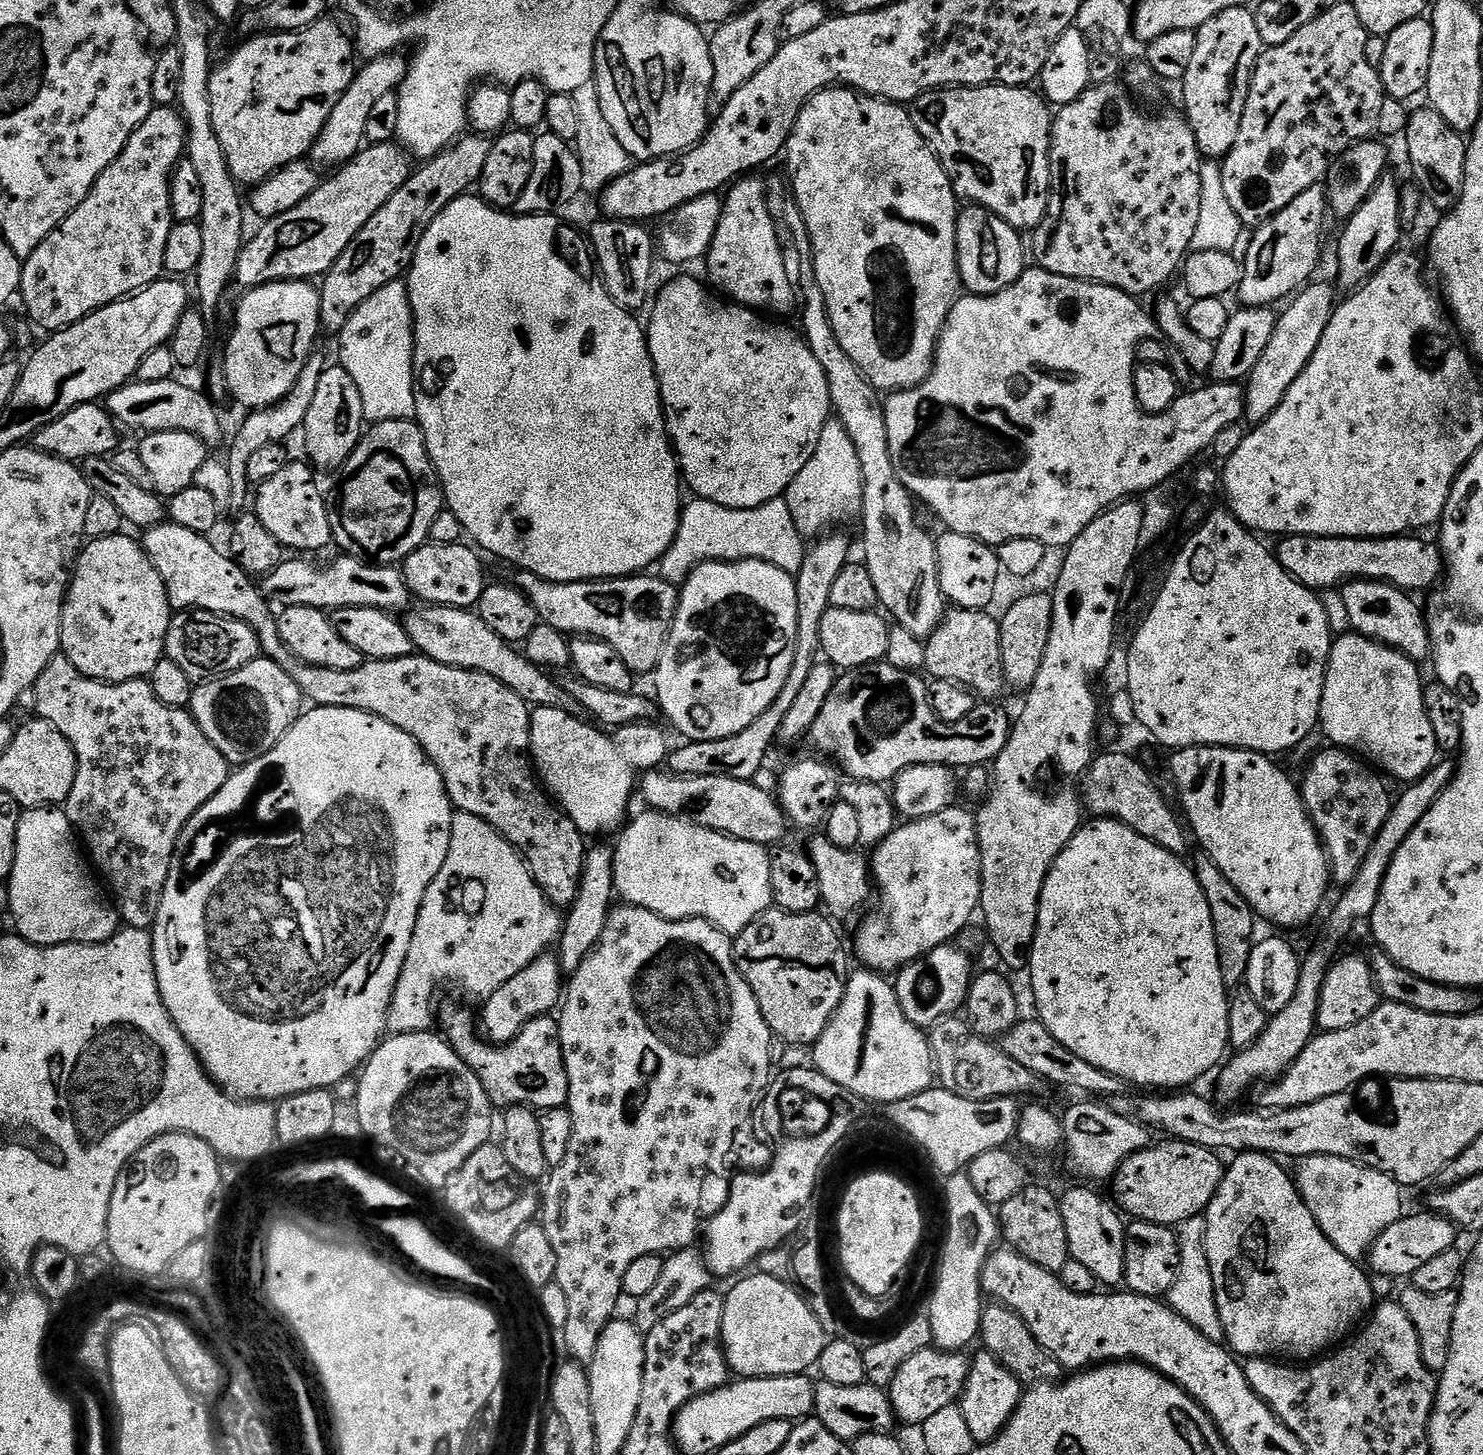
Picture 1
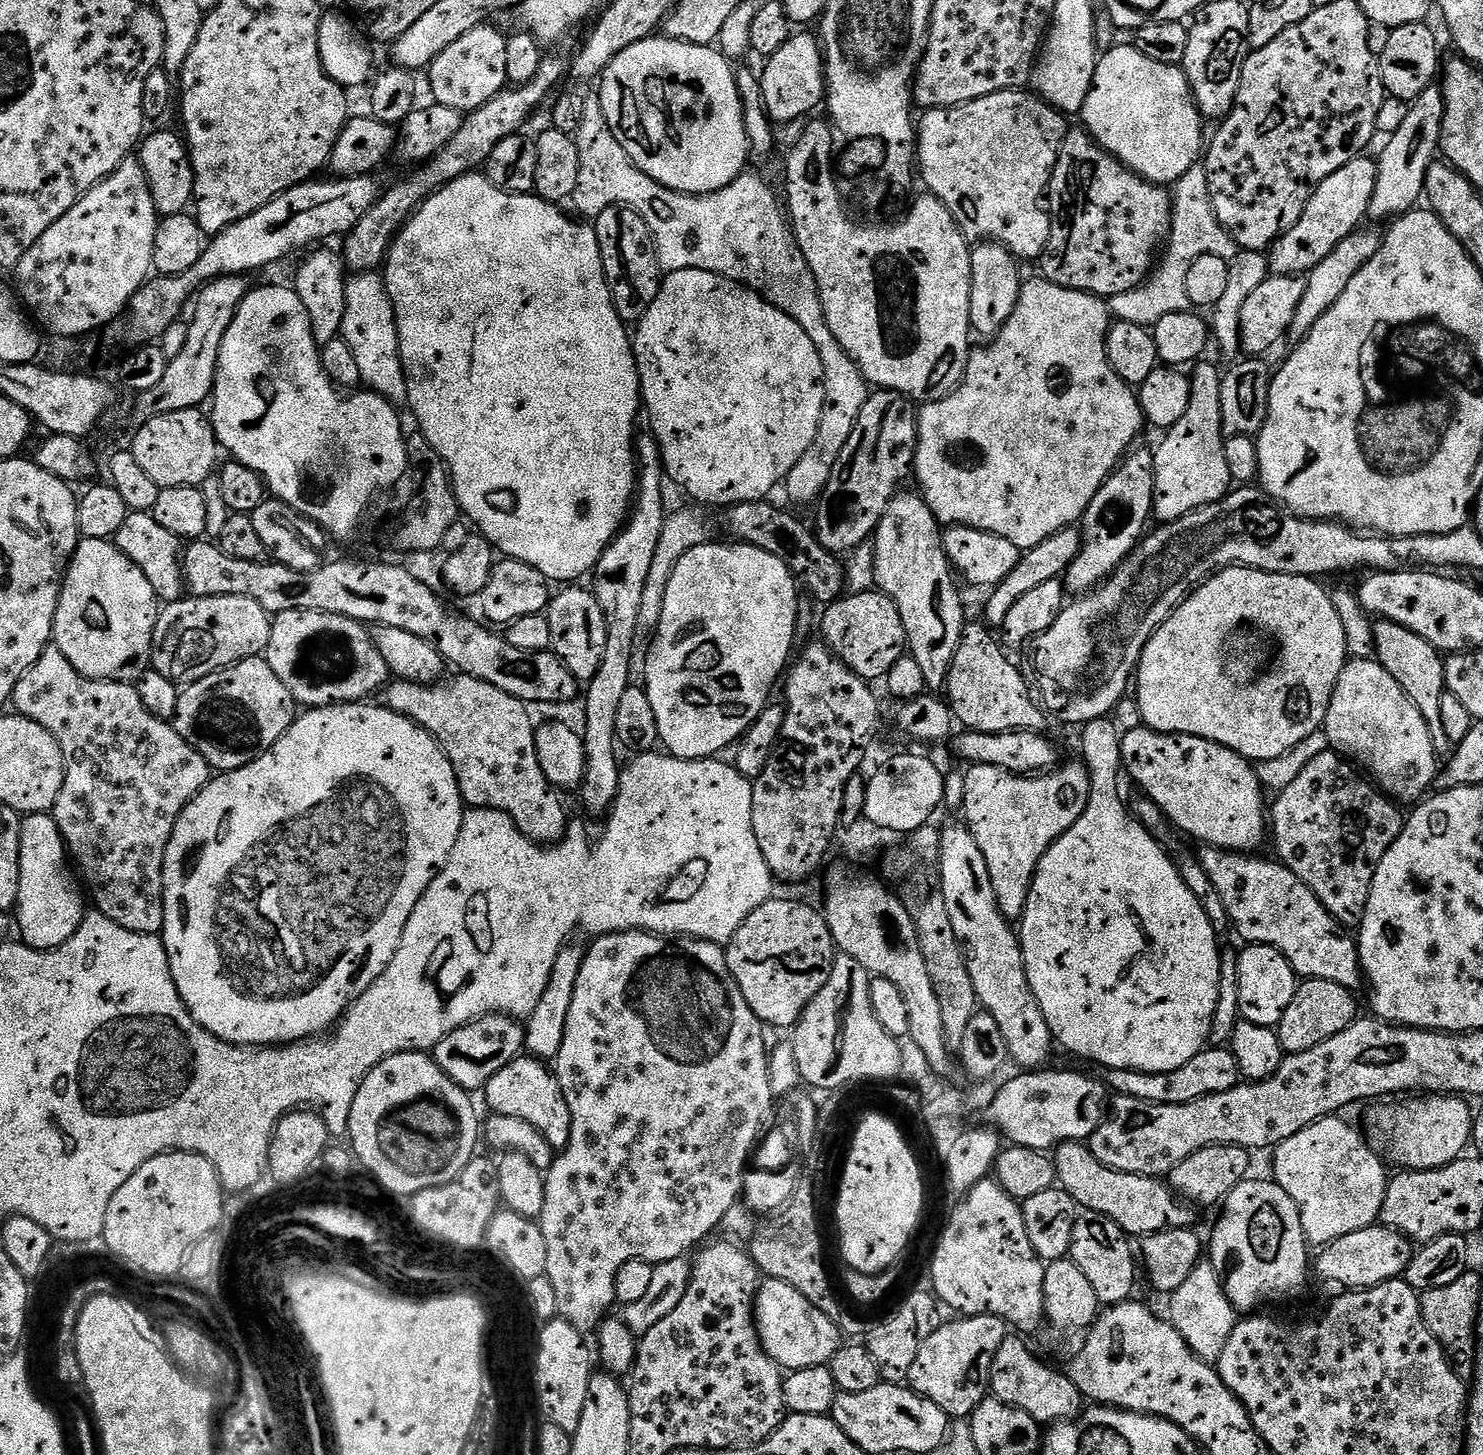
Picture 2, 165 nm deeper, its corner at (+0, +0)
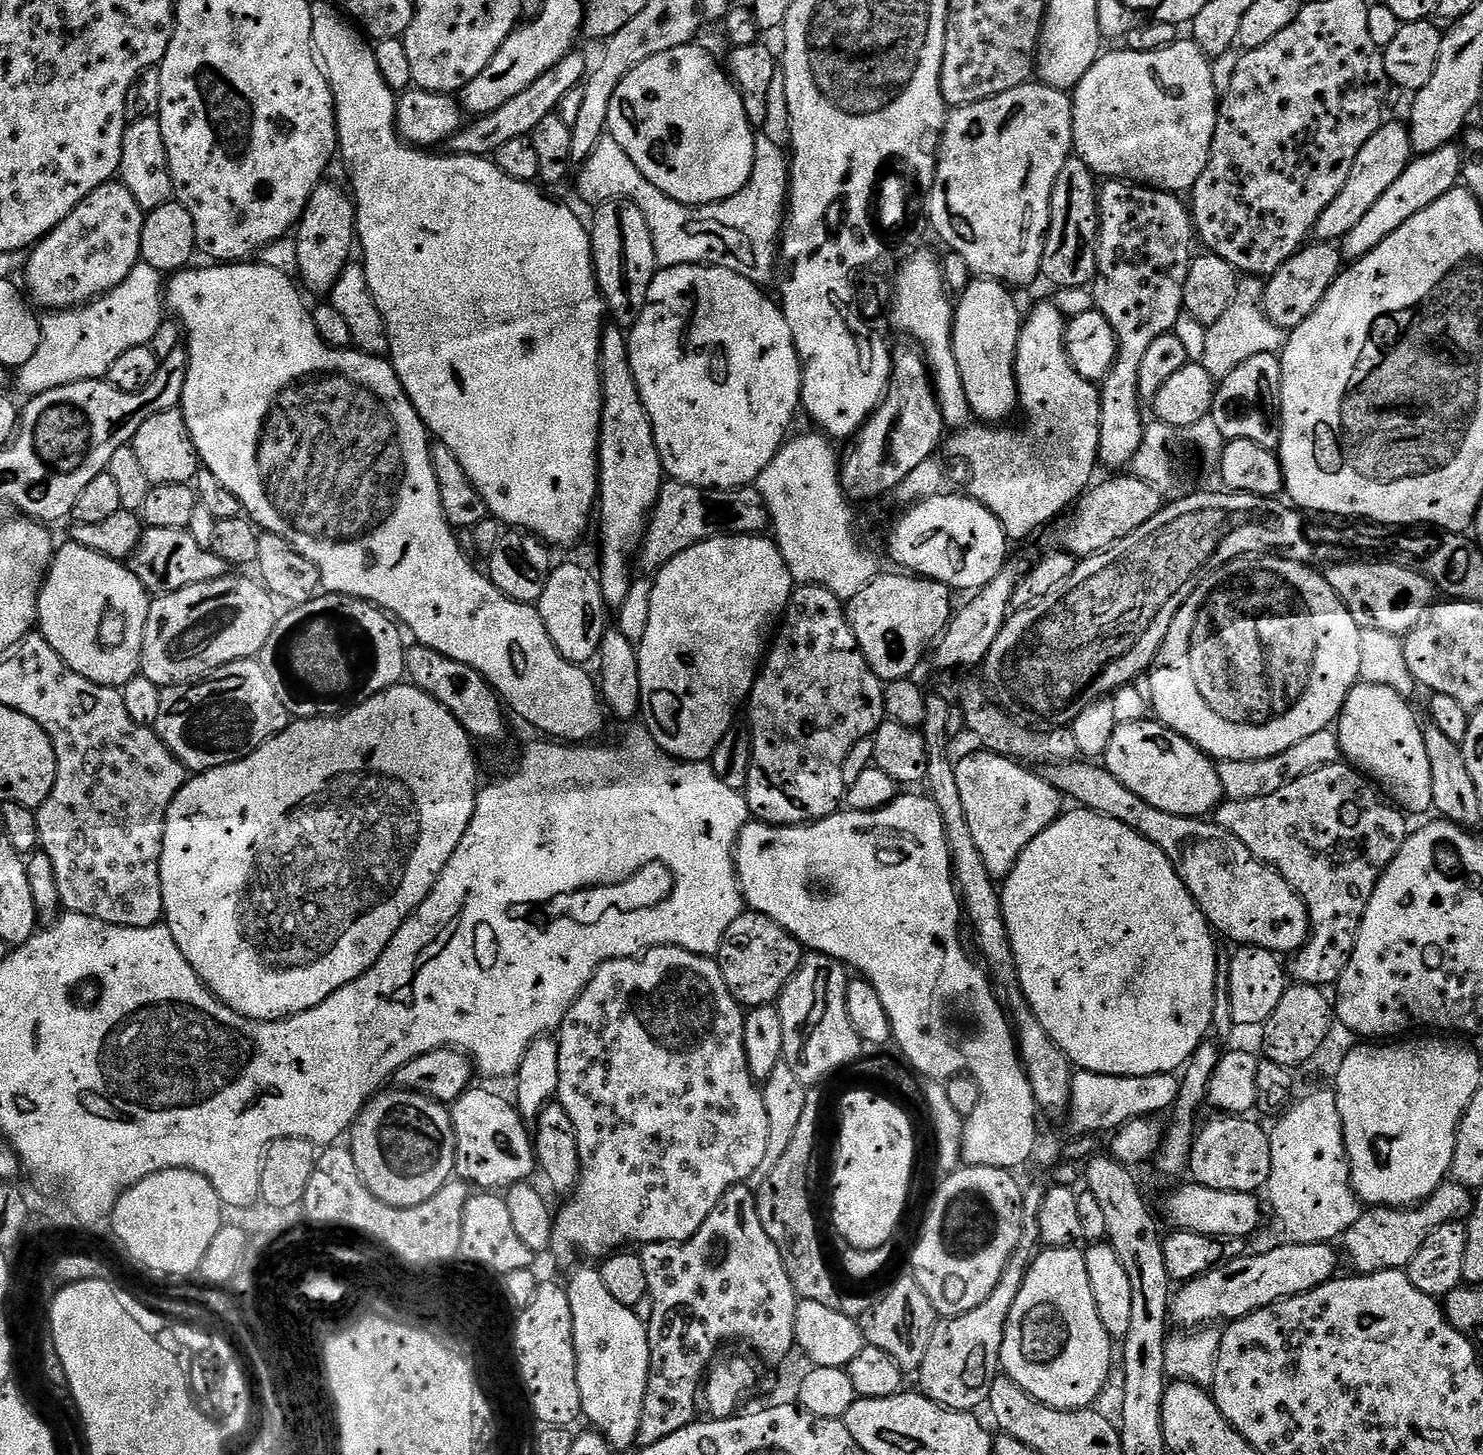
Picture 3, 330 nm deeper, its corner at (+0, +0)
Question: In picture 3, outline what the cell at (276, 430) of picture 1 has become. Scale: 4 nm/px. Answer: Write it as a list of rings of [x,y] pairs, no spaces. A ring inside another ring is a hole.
[[[322,182],[310,194],[308,204],[304,208],[304,215],[300,218],[300,223],[294,232],[296,242],[296,251],[294,253],[294,268],[298,273],[299,279],[304,279],[303,287],[309,288],[312,292],[331,293],[332,287],[338,282],[342,270],[354,256],[354,245],[357,243],[356,238],[356,205],[353,197],[347,191],[344,192],[336,184]]]

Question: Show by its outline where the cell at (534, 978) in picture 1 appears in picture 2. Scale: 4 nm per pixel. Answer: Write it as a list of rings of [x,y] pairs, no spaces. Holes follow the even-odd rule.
[[[492,1012],[489,1016],[479,1016],[466,1026],[446,1034],[434,1049],[436,1064],[449,1078],[465,1090],[483,1090],[506,1066],[525,1051],[524,1024],[517,1017],[503,1012]]]

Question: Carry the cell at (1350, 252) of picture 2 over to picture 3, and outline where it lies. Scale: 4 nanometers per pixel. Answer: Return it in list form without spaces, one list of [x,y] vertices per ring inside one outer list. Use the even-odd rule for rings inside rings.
[[[1455,143],[1442,146],[1433,152],[1417,155],[1388,187],[1386,194],[1382,194],[1382,198],[1378,198],[1378,202],[1374,202],[1374,206],[1366,210],[1365,216],[1354,225],[1354,230],[1350,230],[1350,234],[1346,234],[1343,240],[1339,241],[1341,257],[1345,261],[1355,262],[1370,254],[1370,250],[1374,250],[1374,246],[1390,238],[1390,234],[1394,234],[1398,226],[1414,218],[1414,214],[1426,210],[1426,206],[1438,202],[1438,198],[1445,196],[1451,188],[1457,187],[1462,180],[1463,166],[1463,151]]]

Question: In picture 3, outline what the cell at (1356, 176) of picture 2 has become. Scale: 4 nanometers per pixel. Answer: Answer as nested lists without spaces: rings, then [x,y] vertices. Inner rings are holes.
[[[1381,123],[1380,129],[1370,137],[1366,146],[1358,150],[1358,158],[1354,158],[1354,170],[1350,170],[1350,178],[1346,178],[1342,194],[1338,194],[1338,198],[1334,198],[1334,202],[1330,202],[1326,210],[1322,210],[1322,218],[1318,218],[1314,229],[1317,241],[1343,240],[1346,234],[1350,234],[1350,230],[1354,230],[1354,225],[1365,216],[1366,210],[1370,210],[1370,206],[1374,206],[1374,202],[1378,202],[1378,198],[1386,194],[1386,190],[1402,174],[1402,170],[1406,170],[1406,166],[1412,163],[1414,153],[1407,123],[1388,123]]]

